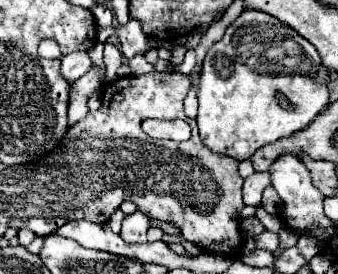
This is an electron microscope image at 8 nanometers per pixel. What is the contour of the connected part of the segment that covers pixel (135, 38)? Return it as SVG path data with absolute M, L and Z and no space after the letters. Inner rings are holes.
M129 20L127 24L123 26L113 27L98 27L97 28L97 41L101 43L106 42L106 34L115 34L119 44L121 44L121 50L123 50L123 56L127 60L131 60L133 56L137 54L145 54L147 50L151 50L151 44L149 44L149 38L147 34L141 30L141 22L139 20Z

